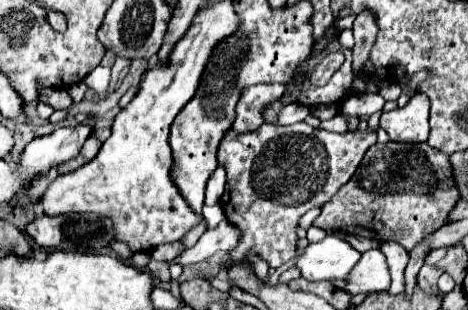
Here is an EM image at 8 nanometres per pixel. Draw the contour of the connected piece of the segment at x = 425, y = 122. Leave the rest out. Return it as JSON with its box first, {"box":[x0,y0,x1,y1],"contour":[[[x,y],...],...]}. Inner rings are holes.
{"box":[379,94,429,142],"contour":[[[415,94],[405,108],[381,114],[379,124],[393,142],[427,142],[429,138],[429,98]]]}

